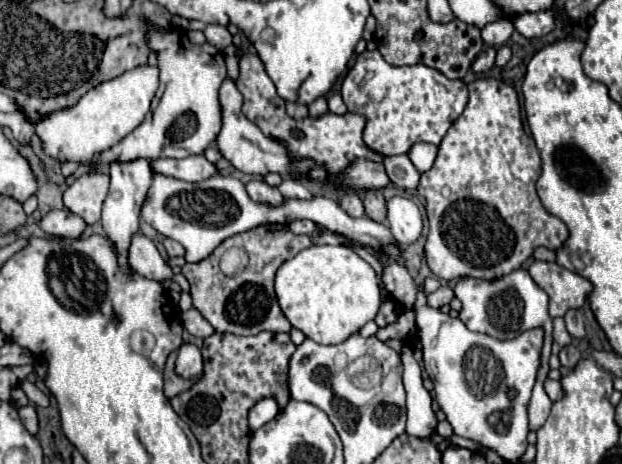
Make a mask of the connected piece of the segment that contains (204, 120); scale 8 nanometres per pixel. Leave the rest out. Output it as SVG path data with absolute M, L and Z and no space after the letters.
M170 28L166 32L152 30L148 34L148 46L150 46L150 50L158 52L158 68L160 68L160 88L156 92L152 110L136 130L132 130L126 138L122 138L110 150L102 152L100 158L94 158L92 162L96 166L100 166L102 162L110 164L112 160L128 162L128 160L136 160L136 158L158 160L158 158L186 158L190 154L202 154L216 140L216 136L220 132L222 112L220 112L220 102L218 102L218 90L226 78L224 54L220 50L214 52L214 48L210 48L208 44L204 44L204 46L192 44L188 40L186 32L180 32L176 28Z

